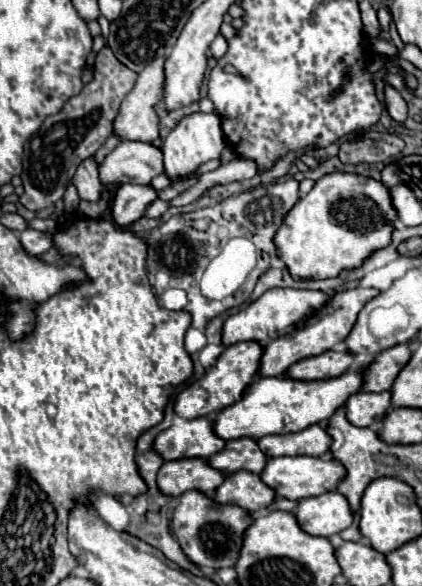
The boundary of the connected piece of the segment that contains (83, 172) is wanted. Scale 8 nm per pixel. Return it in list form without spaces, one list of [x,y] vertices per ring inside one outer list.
[[[92,158],[84,160],[84,162],[78,166],[76,176],[74,176],[72,182],[74,182],[76,188],[78,188],[78,196],[80,196],[82,200],[86,200],[86,202],[100,202],[102,194],[104,194],[106,190],[112,190],[112,186],[102,184],[102,180],[100,180],[100,176],[98,176],[98,166],[96,166],[96,162],[94,162]]]

